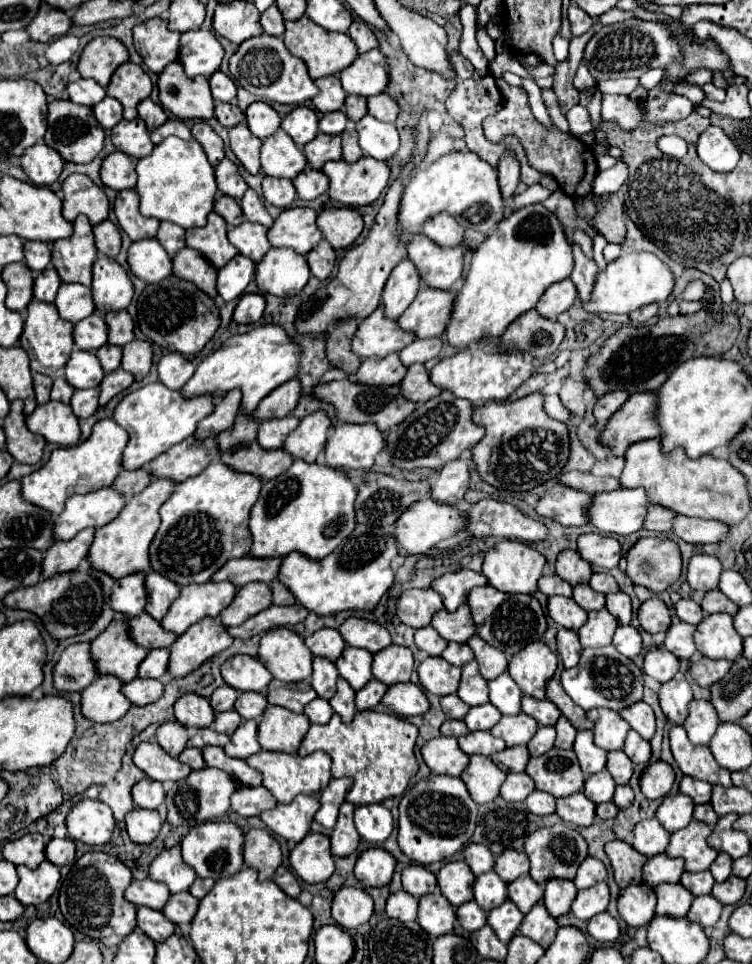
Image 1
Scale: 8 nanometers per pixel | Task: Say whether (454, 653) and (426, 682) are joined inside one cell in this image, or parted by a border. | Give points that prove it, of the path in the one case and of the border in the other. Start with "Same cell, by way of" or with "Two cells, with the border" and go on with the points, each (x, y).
Two cells, with the border (441, 657), (447, 660), (449, 664), (452, 664), (453, 666), (458, 666), (461, 669)

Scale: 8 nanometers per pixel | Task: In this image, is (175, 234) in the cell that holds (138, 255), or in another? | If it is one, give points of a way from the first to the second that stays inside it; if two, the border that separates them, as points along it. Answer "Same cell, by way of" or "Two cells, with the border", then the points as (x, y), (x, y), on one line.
Two cells, with the border (156, 237), (157, 240), (161, 243), (161, 246), (163, 246), (163, 248), (165, 248), (165, 250), (169, 253), (169, 256), (172, 257)

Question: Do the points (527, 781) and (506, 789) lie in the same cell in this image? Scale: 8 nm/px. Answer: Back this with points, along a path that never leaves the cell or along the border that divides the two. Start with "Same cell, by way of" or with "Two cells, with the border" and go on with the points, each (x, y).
Same cell, by way of (517, 780)

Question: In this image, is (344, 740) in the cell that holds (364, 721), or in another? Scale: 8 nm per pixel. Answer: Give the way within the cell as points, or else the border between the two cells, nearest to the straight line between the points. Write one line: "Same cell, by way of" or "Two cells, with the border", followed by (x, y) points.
Same cell, by way of (357, 735)

